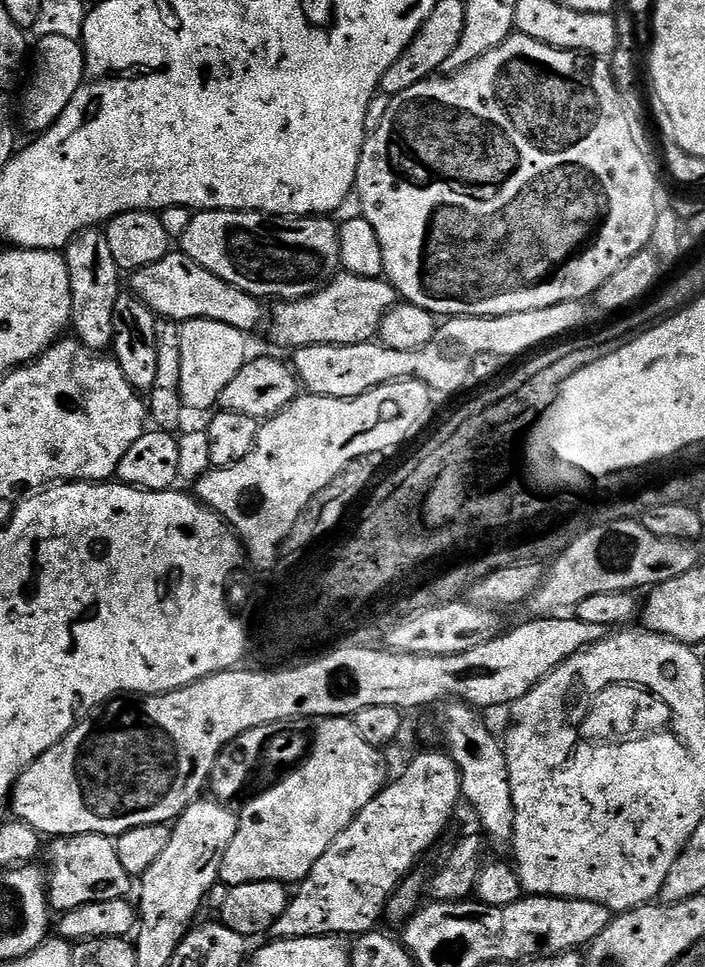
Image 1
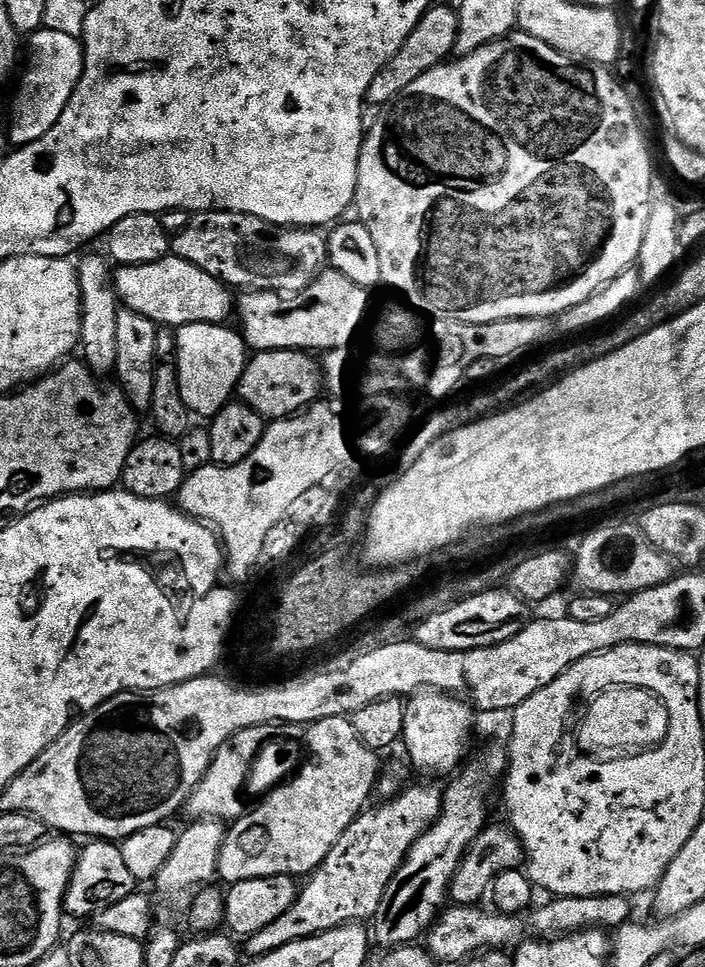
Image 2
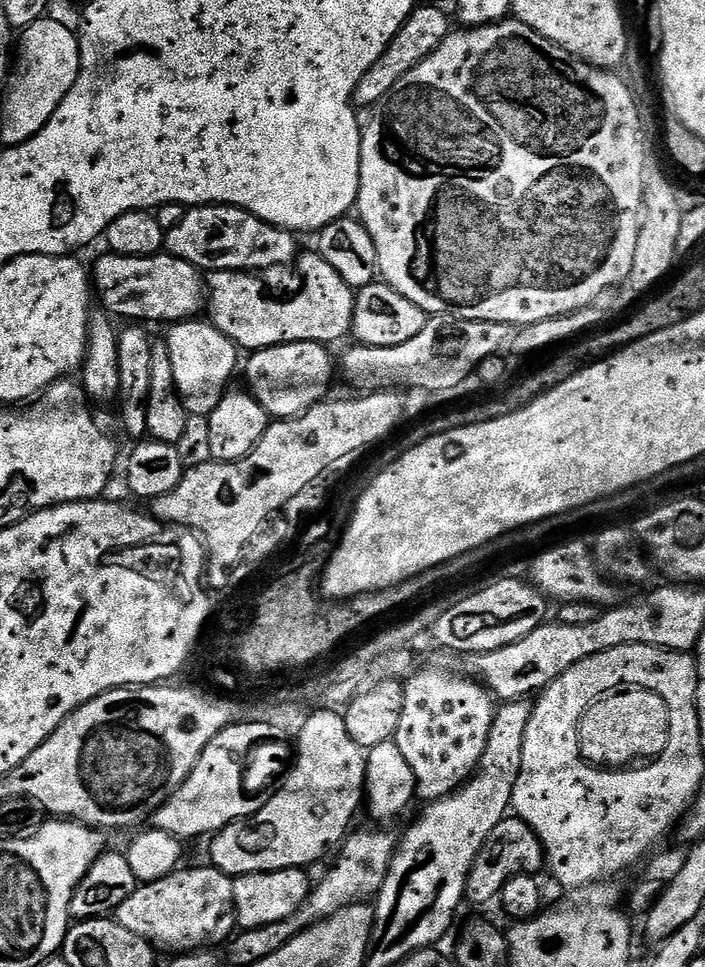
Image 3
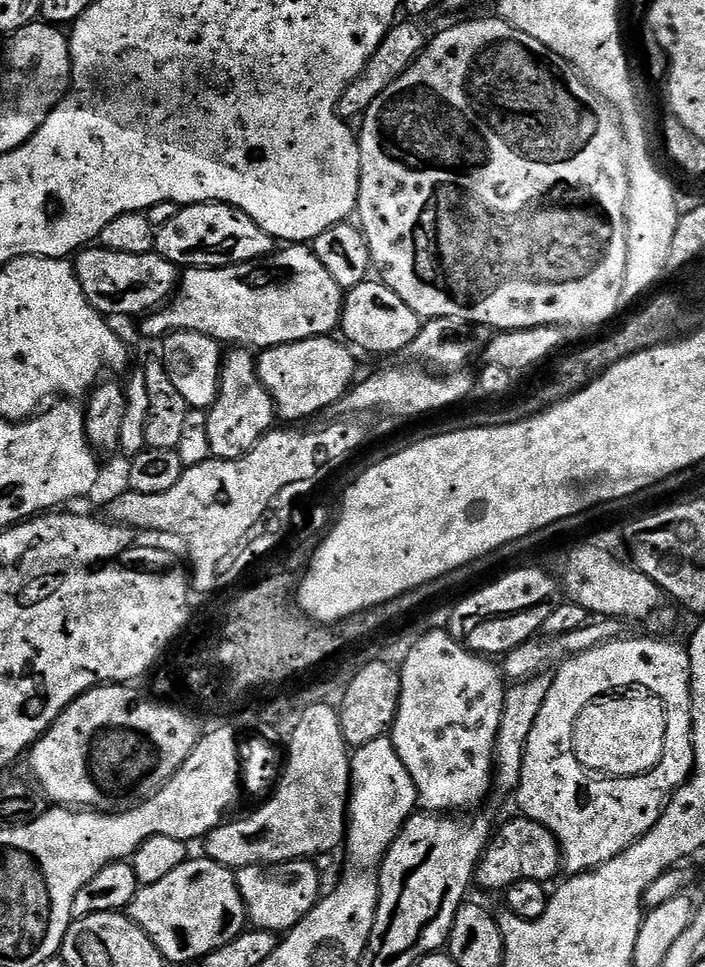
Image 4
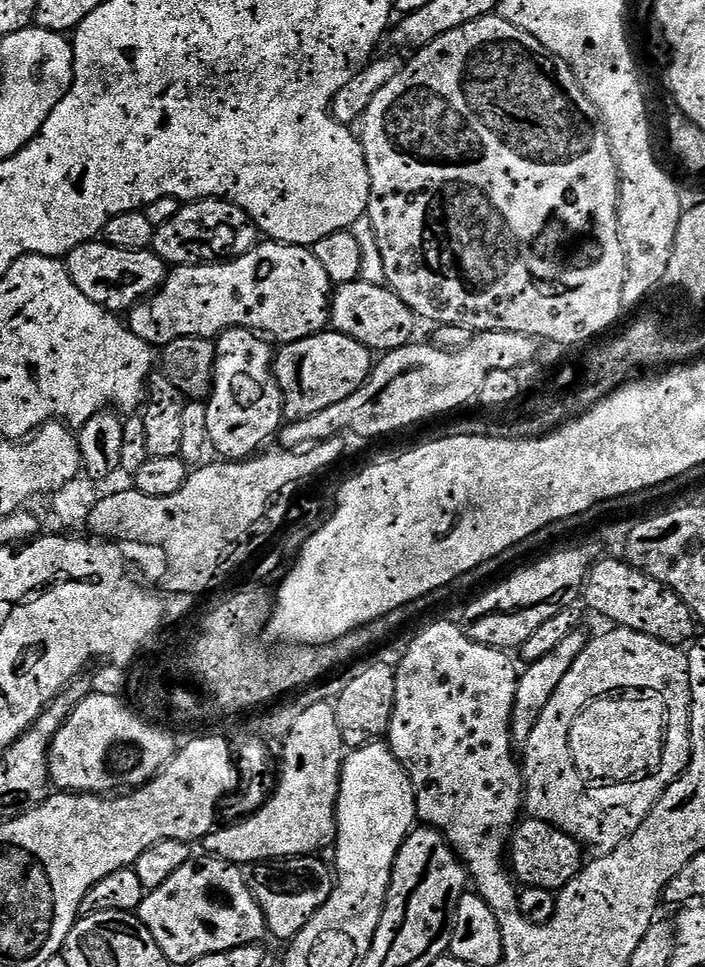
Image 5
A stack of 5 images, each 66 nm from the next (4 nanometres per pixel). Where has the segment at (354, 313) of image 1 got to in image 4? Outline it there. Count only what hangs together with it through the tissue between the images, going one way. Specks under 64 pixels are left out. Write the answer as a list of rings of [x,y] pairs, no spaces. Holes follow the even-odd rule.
[[[284,246],[262,260],[251,260],[229,268],[187,269],[181,275],[176,295],[170,303],[143,317],[142,324],[146,335],[157,338],[169,336],[172,332],[197,332],[220,341],[224,346],[263,350],[315,336],[332,336],[344,309],[344,293],[345,289],[330,278],[330,270],[318,262],[311,247]]]

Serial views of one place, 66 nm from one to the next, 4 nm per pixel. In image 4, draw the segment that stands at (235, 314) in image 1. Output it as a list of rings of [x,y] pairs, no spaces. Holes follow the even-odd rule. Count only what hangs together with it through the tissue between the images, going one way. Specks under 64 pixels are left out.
[[[89,246],[75,257],[76,277],[97,312],[105,318],[137,316],[143,318],[165,307],[176,295],[182,275],[175,264],[166,262],[155,250],[146,254],[118,254],[103,246]]]

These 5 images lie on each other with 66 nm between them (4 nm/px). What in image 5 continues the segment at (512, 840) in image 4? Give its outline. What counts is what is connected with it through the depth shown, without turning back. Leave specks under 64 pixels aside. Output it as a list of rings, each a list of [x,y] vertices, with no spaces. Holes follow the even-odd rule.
[[[524,818],[513,828],[506,853],[510,871],[525,888],[541,888],[557,893],[579,874],[586,863],[585,849],[579,840],[561,828],[541,820]]]

